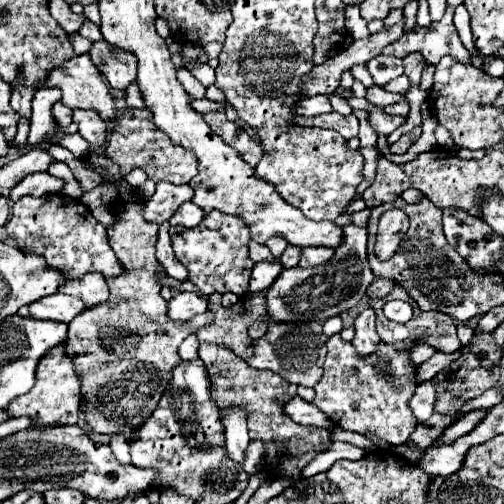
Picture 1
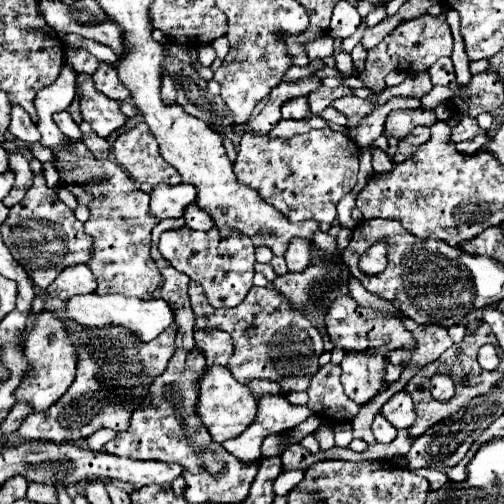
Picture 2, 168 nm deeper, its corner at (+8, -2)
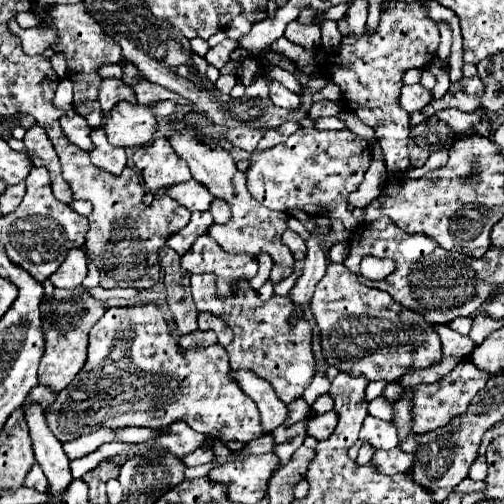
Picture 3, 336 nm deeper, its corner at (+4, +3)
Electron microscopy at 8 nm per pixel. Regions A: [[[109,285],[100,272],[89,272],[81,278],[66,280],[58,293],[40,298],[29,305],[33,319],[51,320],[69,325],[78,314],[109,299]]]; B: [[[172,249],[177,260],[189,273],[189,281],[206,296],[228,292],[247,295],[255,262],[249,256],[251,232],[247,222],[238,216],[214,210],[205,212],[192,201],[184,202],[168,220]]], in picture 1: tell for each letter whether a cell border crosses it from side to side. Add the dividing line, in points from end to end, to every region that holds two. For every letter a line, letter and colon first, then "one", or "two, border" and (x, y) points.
A: two, border (58, 292), (77, 295), (88, 307)
B: two, border (206, 212), (197, 225), (191, 227), (179, 224), (171, 226)

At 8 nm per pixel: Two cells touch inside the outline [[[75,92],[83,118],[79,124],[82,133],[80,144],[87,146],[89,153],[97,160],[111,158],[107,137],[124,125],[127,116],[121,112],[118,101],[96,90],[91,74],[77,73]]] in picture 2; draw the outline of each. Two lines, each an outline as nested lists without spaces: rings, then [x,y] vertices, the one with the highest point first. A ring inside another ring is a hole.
[[[77,73],[75,92],[83,121],[91,124],[97,136],[107,139],[126,122],[127,116],[121,112],[118,101],[98,92],[91,74]]]
[[[82,121],[79,124],[80,133],[82,138],[80,144],[87,146],[89,153],[97,158],[97,160],[106,160],[111,158],[111,146],[107,139],[96,135],[96,132],[92,131],[91,124],[86,121]]]

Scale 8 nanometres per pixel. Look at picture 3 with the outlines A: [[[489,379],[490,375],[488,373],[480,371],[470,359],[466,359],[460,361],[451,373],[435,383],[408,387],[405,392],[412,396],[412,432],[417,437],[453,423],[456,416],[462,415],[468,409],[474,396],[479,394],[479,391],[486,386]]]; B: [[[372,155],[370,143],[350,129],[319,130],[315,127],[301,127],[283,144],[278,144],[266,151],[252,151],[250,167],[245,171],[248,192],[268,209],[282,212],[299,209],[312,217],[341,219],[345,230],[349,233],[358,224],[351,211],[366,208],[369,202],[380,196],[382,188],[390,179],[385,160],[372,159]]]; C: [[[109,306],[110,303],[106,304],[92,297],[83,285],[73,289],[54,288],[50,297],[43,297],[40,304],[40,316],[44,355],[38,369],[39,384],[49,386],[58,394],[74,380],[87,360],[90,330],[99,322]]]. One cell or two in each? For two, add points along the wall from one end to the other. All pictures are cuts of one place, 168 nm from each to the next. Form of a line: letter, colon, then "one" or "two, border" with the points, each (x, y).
A: one
B: two, border (373, 159), (365, 171), (359, 186), (347, 197), (346, 208), (350, 212)
C: one

